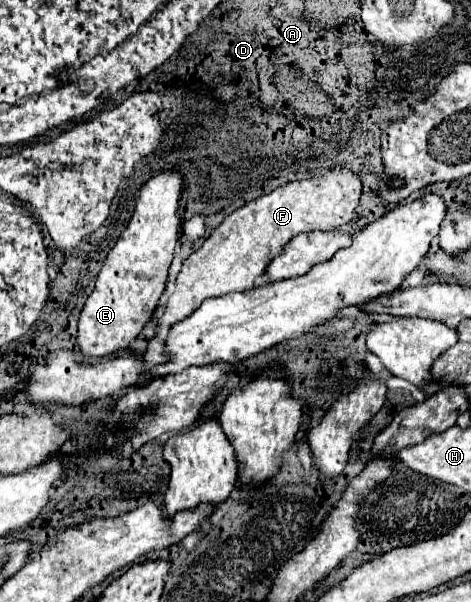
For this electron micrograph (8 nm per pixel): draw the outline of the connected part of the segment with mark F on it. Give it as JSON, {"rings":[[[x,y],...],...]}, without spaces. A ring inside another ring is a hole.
{"rings":[[[345,168],[331,170],[321,178],[279,186],[277,190],[245,204],[227,216],[223,224],[219,224],[209,234],[203,246],[183,260],[183,266],[175,278],[175,292],[165,302],[163,314],[157,320],[155,336],[147,342],[147,352],[143,358],[145,366],[153,370],[155,366],[169,362],[171,356],[165,350],[165,338],[173,324],[193,314],[207,298],[251,290],[255,280],[265,272],[269,258],[279,254],[281,246],[285,246],[285,242],[289,242],[293,236],[313,230],[331,232],[347,224],[359,204],[359,194],[361,182],[353,172]]]}

